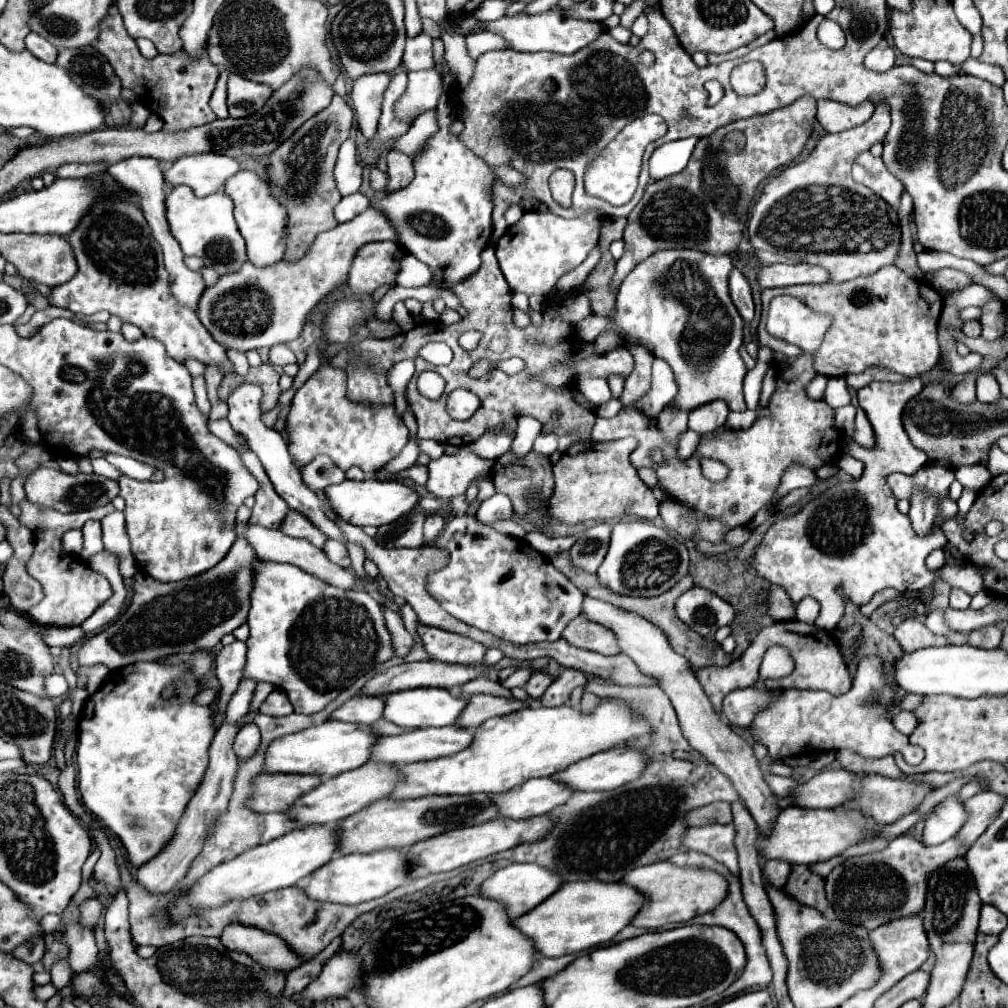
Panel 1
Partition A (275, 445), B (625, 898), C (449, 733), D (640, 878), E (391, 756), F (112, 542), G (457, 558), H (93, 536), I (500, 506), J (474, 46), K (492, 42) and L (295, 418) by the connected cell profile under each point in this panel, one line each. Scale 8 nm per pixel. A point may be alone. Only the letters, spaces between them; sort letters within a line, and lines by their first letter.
A
B
C E
D
F
G
H
I
J K
L

